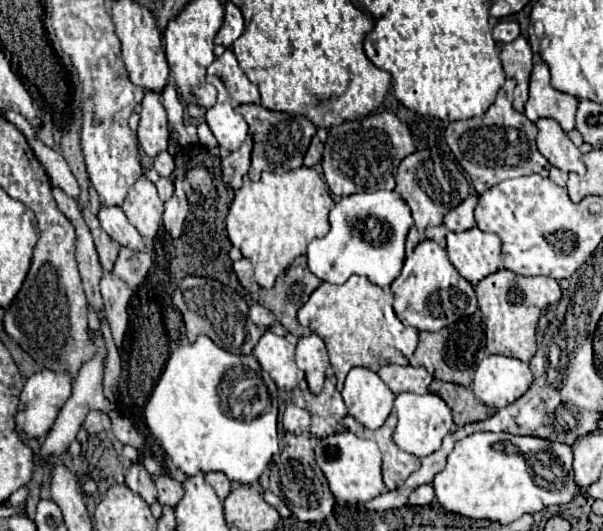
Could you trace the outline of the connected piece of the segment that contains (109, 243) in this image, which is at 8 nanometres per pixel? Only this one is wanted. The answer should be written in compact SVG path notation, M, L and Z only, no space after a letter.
M84 209L84 219L92 231L92 237L94 237L94 243L96 243L96 251L98 251L98 257L100 257L100 265L104 269L104 273L110 273L112 267L114 267L114 261L118 257L118 249L120 245L100 227L98 223L98 217L90 213L90 209Z

